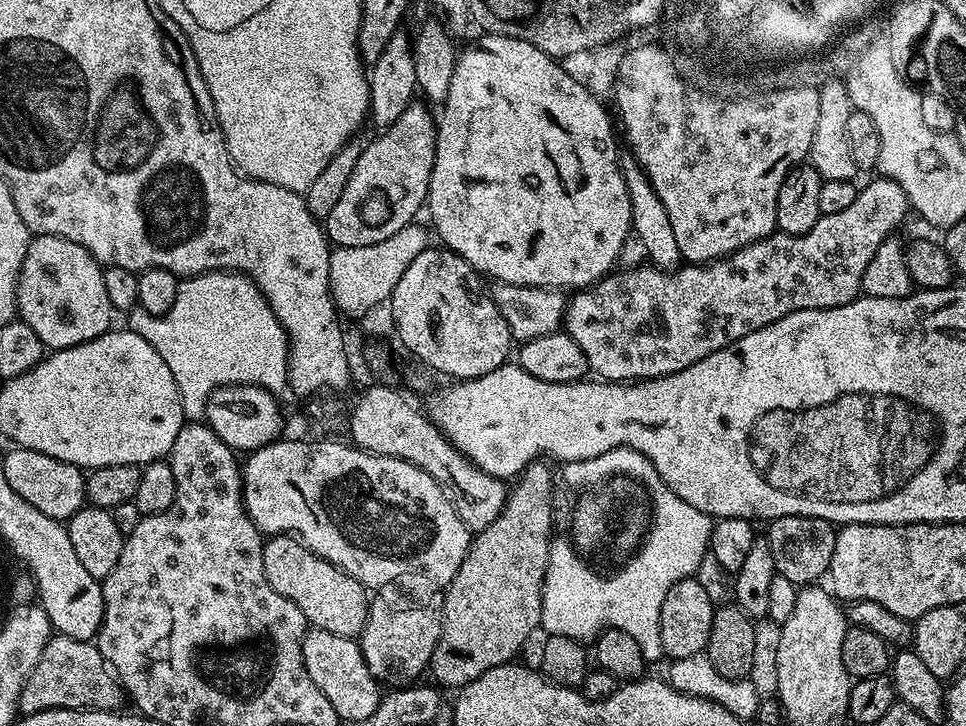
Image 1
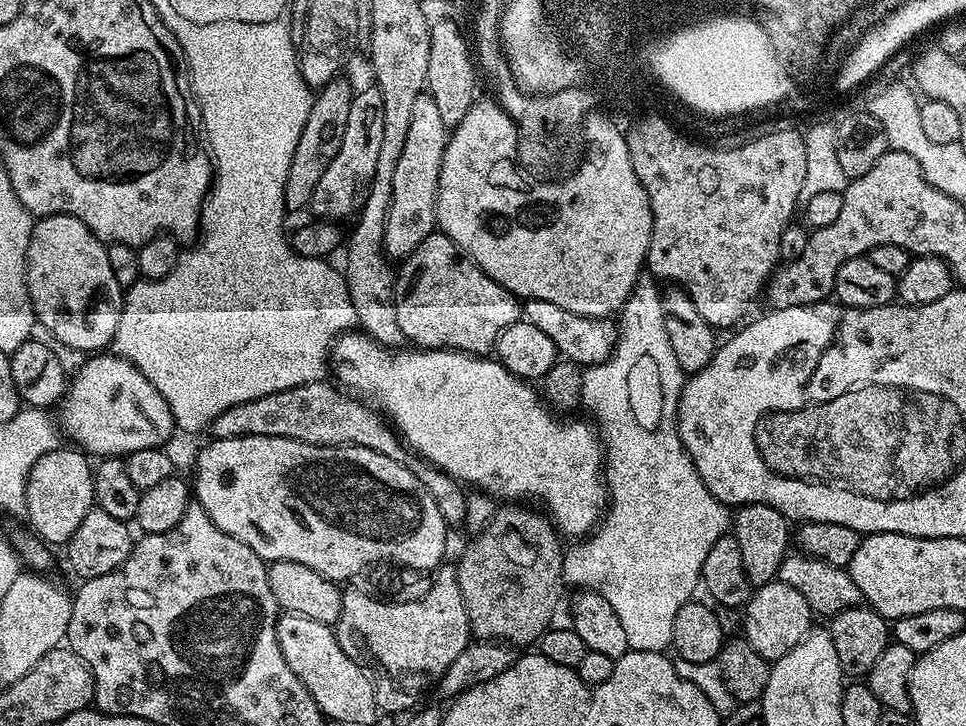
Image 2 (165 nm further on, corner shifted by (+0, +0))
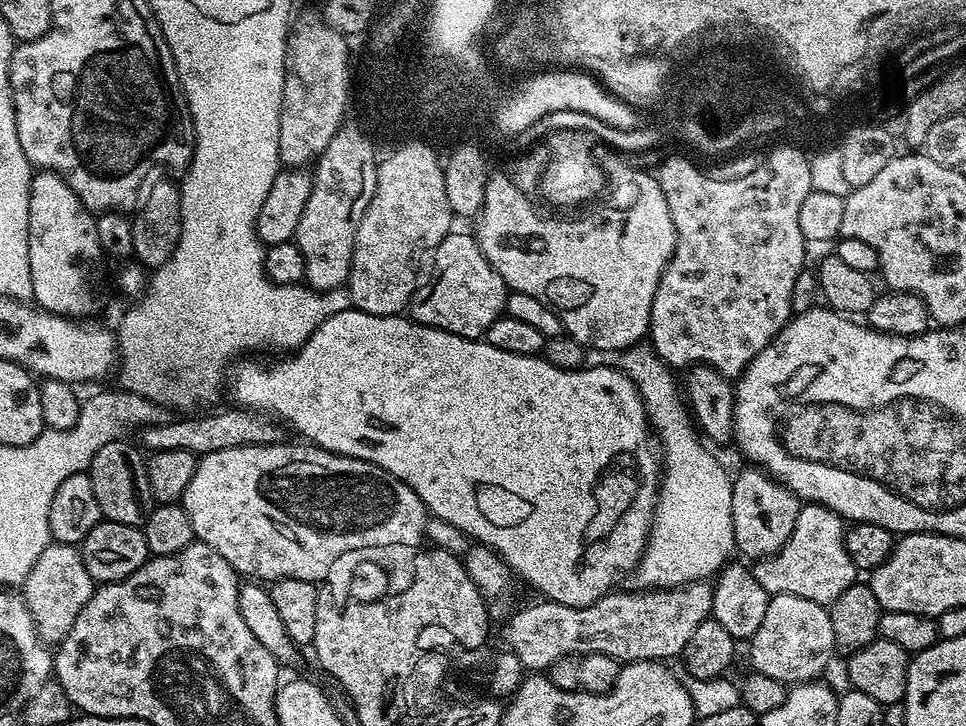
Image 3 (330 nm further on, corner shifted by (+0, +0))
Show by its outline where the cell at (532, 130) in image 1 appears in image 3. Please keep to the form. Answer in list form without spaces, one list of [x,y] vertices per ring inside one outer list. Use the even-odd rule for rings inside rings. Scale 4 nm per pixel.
[[[488,180],[484,205],[480,207],[476,222],[474,235],[478,246],[509,289],[530,294],[530,298],[538,298],[538,302],[553,308],[560,318],[563,331],[584,345],[585,349],[597,348],[600,352],[616,354],[641,343],[648,336],[654,294],[664,267],[676,249],[676,231],[670,218],[670,206],[666,206],[666,194],[662,194],[660,188],[652,188],[652,184],[648,184],[648,192],[640,192],[640,200],[636,200],[632,216],[620,216],[620,220],[602,224],[601,228],[580,228],[570,232],[551,230],[548,220],[536,220],[532,215],[527,215],[526,205],[514,190],[510,190],[505,180]]]

